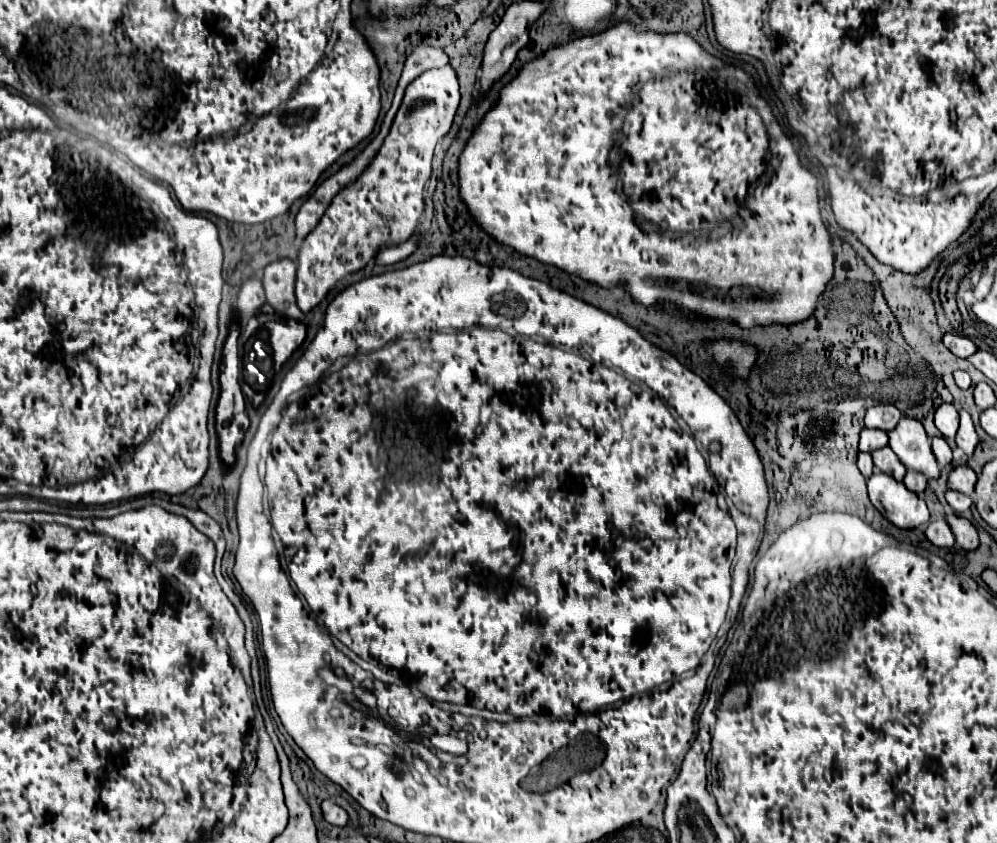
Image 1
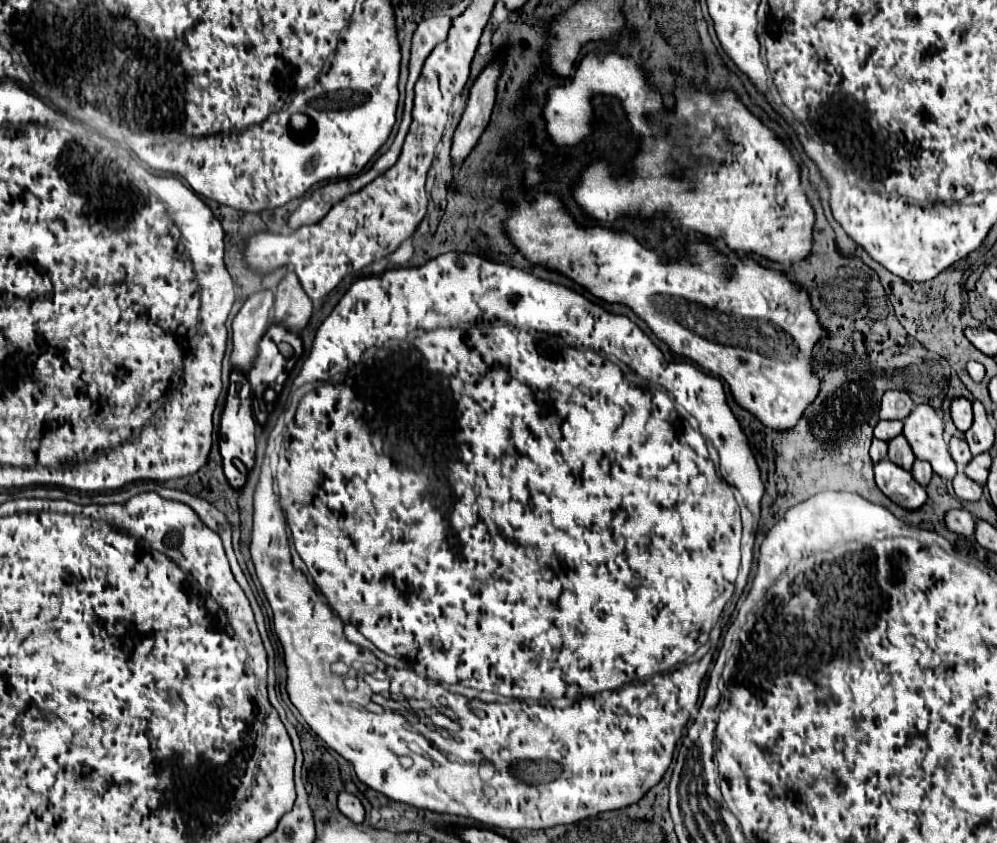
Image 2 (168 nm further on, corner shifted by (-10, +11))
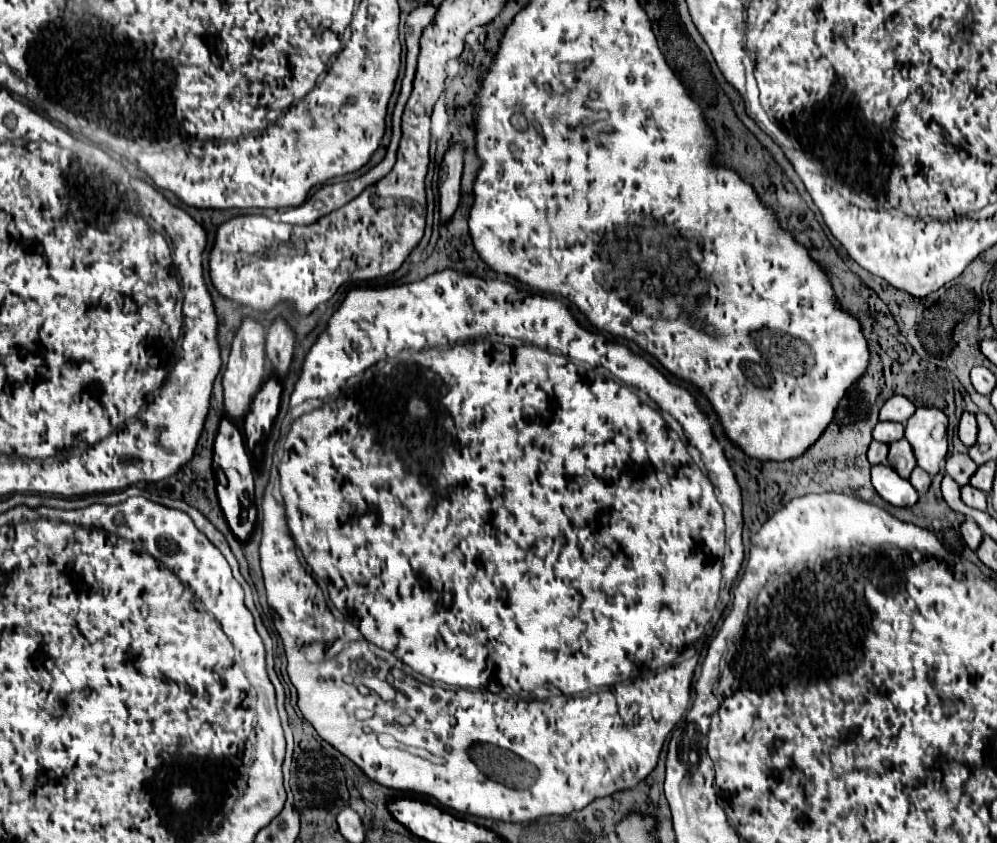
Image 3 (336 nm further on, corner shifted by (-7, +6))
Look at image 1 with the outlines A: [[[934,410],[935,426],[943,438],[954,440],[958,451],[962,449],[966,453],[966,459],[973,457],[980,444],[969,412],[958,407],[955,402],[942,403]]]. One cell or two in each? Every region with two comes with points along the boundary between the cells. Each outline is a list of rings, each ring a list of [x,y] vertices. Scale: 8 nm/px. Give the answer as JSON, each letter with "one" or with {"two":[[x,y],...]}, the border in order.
{"A":{"two":[[959,407],[958,427],[954,440]]}}

